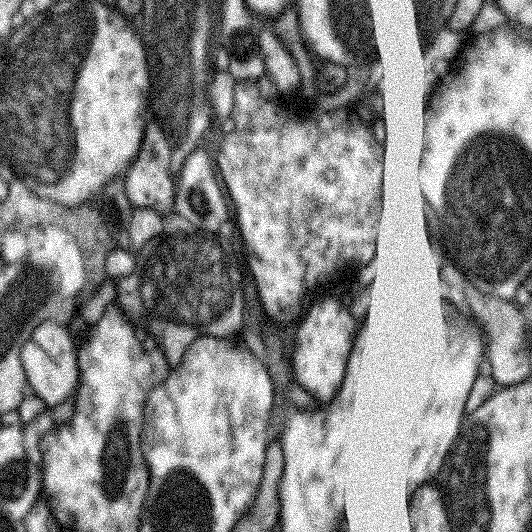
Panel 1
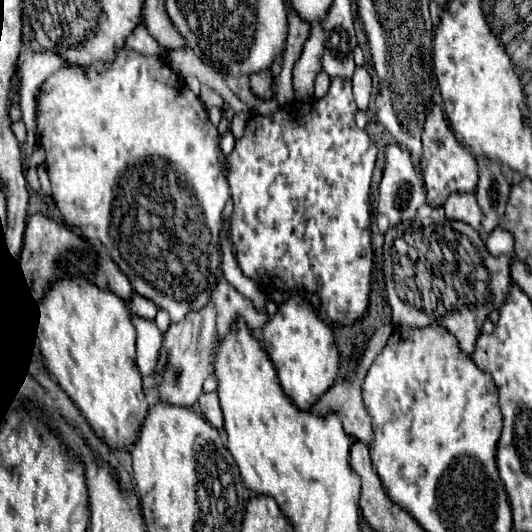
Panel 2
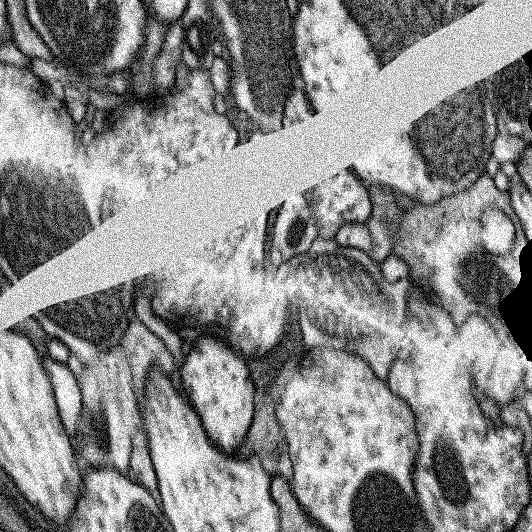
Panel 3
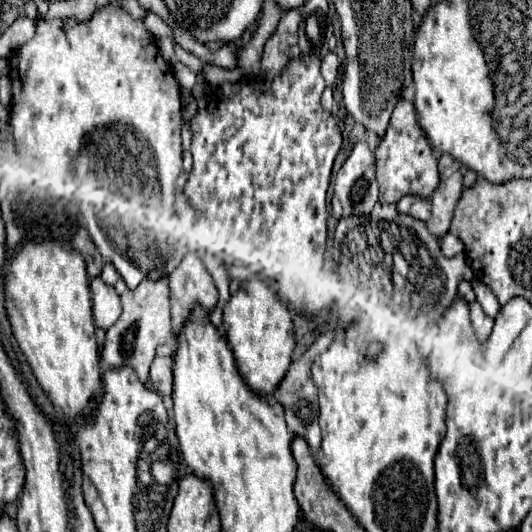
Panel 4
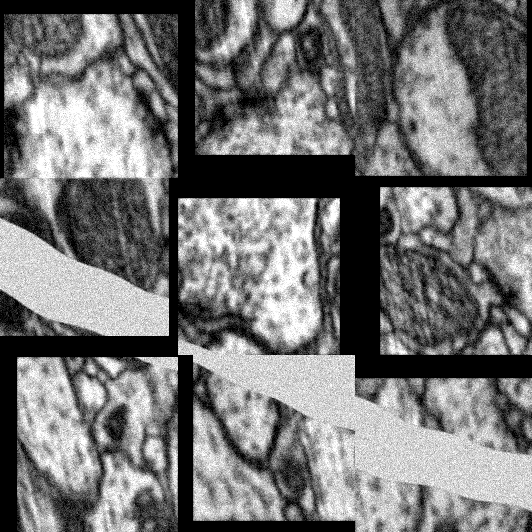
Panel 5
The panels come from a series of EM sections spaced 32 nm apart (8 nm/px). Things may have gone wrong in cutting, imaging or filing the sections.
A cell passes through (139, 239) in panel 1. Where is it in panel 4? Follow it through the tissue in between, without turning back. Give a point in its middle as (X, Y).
(419, 208)

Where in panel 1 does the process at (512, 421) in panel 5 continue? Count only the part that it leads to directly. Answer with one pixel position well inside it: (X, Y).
(61, 414)

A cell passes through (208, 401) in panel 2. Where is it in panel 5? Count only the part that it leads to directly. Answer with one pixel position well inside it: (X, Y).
(155, 454)

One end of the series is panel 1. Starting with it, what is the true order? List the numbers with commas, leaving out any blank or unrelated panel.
1, 2, 3, 4, 5

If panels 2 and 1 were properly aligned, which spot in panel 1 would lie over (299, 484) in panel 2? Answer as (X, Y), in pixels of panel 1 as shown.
(332, 477)

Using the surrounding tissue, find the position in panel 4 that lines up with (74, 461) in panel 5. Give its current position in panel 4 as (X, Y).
(77, 380)

